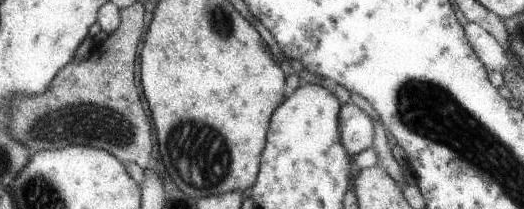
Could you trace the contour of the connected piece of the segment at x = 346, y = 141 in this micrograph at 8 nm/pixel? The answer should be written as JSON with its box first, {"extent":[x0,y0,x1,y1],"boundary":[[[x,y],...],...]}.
{"extent":[339,103,375,156],"boundary":[[[353,103],[341,107],[339,130],[342,145],[350,156],[355,156],[373,145],[375,127],[372,117]]]}

